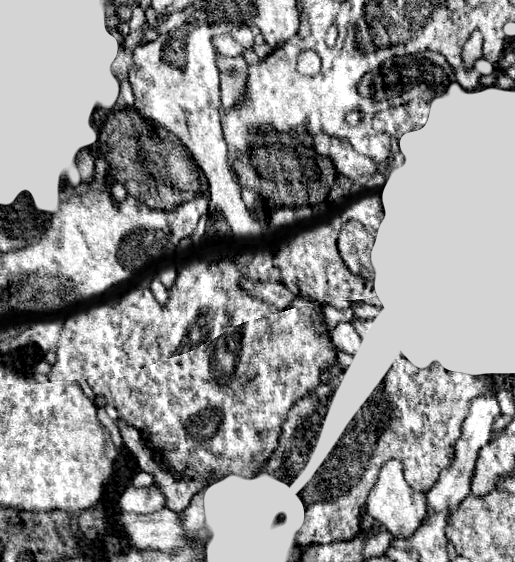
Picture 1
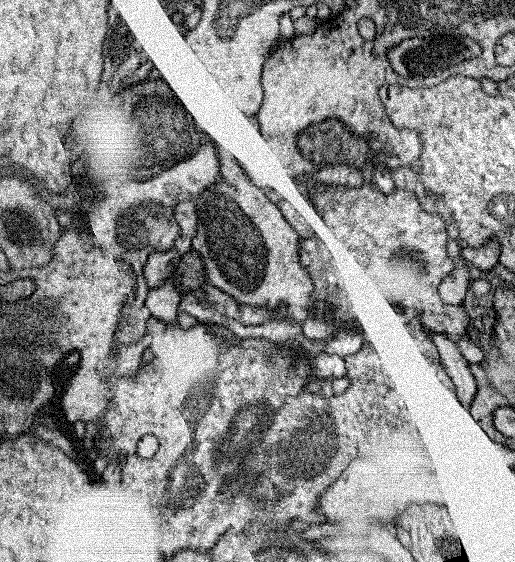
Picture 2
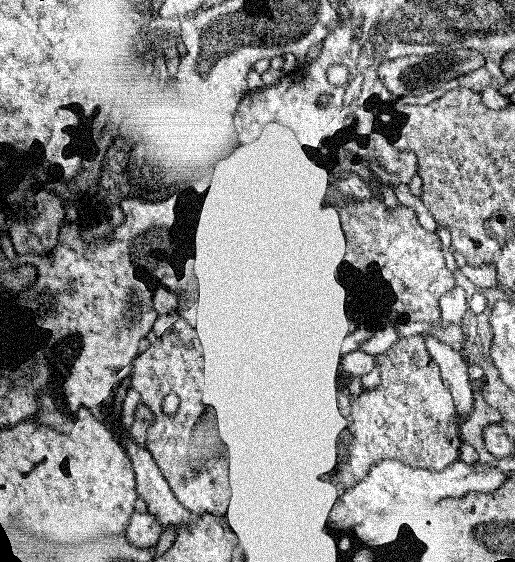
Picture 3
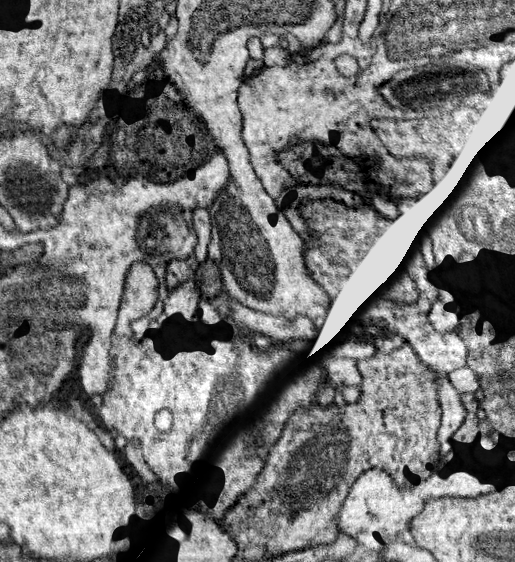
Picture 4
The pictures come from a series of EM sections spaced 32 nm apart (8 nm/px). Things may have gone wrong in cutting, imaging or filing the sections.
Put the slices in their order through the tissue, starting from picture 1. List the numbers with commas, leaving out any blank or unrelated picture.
1, 4, 2, 3

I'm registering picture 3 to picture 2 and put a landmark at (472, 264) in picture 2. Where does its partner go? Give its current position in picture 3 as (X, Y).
(470, 280)

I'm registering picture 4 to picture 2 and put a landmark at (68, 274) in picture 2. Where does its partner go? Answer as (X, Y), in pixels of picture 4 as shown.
(77, 241)

